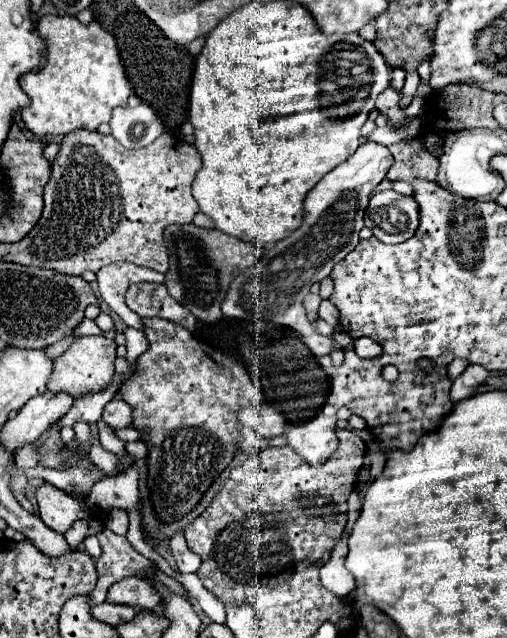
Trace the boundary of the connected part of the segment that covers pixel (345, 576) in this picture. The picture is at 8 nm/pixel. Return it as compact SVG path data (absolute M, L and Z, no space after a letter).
M343 532L340 541L336 541L330 553L330 559L320 567L320 583L336 597L344 597L354 589L354 577L344 567L347 553L348 536Z

